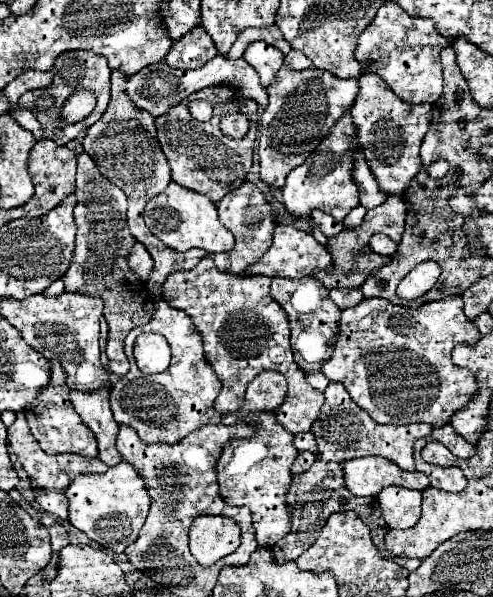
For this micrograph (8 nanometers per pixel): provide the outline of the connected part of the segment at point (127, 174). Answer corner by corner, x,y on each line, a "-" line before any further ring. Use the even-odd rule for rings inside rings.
113,73
111,75
111,103
105,111
105,115
87,129
87,137
83,141
83,149
93,157
95,165
99,167
99,171
111,181
115,183
119,189
123,189
123,193
129,199
129,213
127,213
127,221
129,221
129,229
135,235
135,239
139,243
145,245
145,249
151,253
153,257
153,273
149,275
146,285
147,291
153,299
161,299
161,285
165,283
165,279
171,273
177,271
189,271
193,269
207,253
201,249
191,249
187,253
177,253
173,249
169,249
167,245
163,245
147,227
143,221
143,211
149,199
153,199
155,195
163,193
165,187
171,183
171,171
169,171
169,163
161,151
161,145
157,141
157,131
155,131
155,119
149,113
141,113
139,109
133,109
133,105
129,105
129,97
125,97
123,93
123,85
129,77
125,77
123,73

